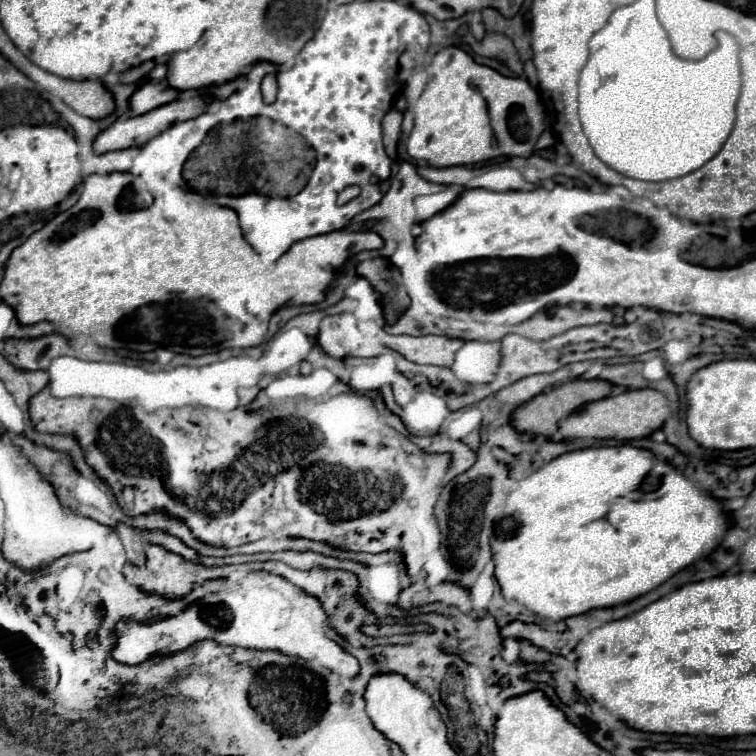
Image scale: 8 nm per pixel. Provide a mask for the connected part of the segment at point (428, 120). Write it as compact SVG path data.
M449 47L439 51L429 65L427 87L413 105L415 125L407 139L407 153L413 159L423 159L433 167L453 167L489 161L495 157L529 157L539 135L545 129L545 109L539 101L537 89L523 77L503 77L475 59L463 49Z

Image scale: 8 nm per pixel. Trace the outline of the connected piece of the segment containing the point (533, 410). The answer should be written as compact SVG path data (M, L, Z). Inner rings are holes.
M573 379L573 381L567 381L567 383L559 385L559 387L553 387L547 393L541 393L541 395L533 397L525 405L521 405L513 413L513 427L517 431L527 431L527 433L551 437L559 429L559 421L561 419L565 419L567 415L571 415L577 407L581 407L585 403L609 397L611 389L613 389L613 385L609 381L603 381L603 379L591 379L591 381L587 381L587 379Z

